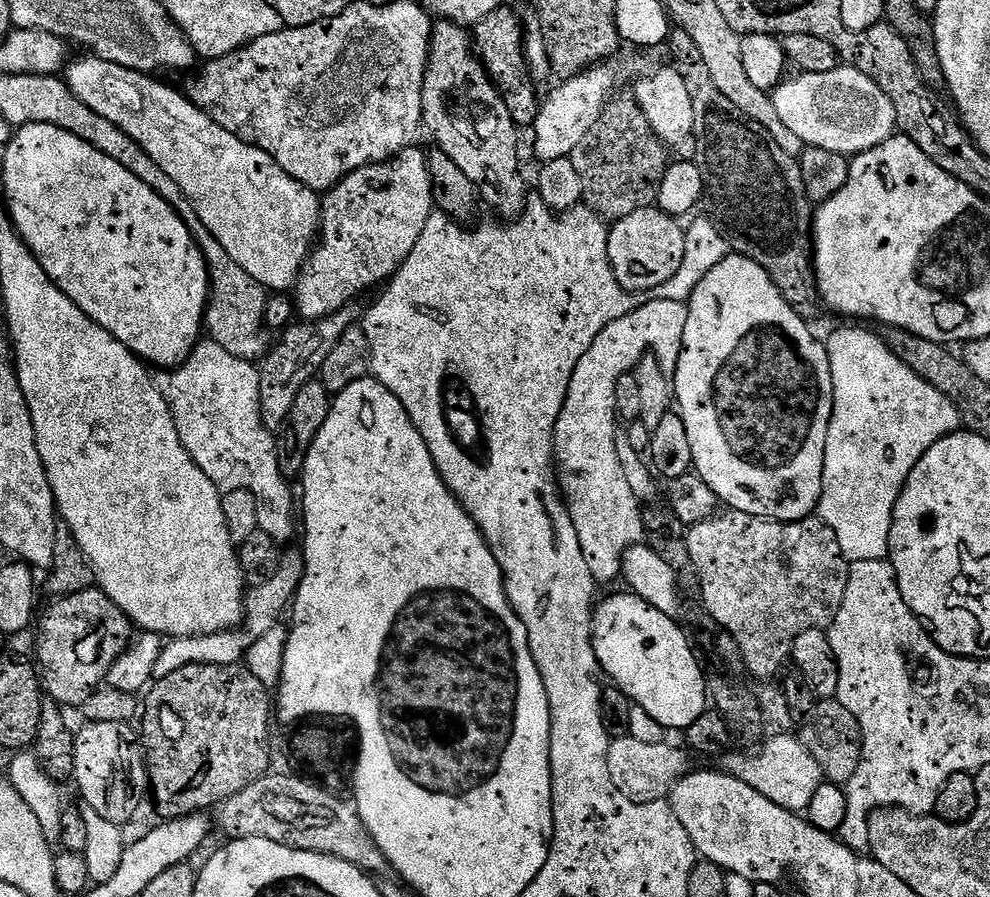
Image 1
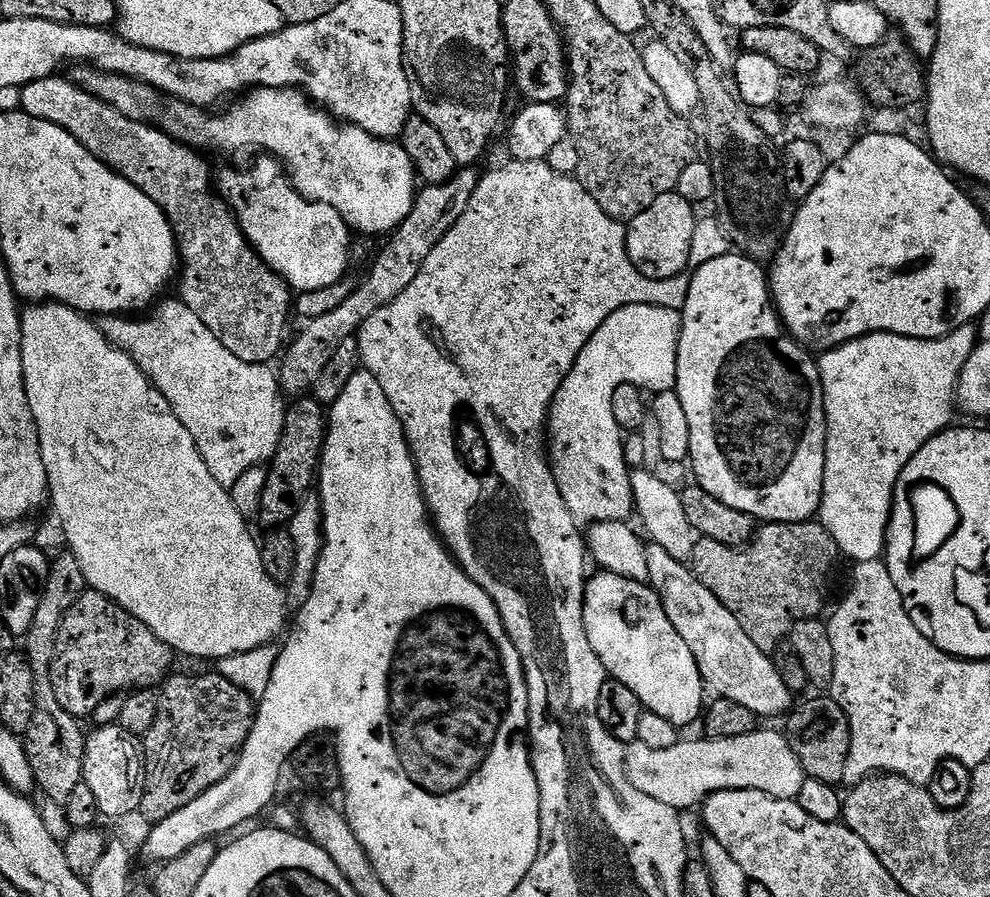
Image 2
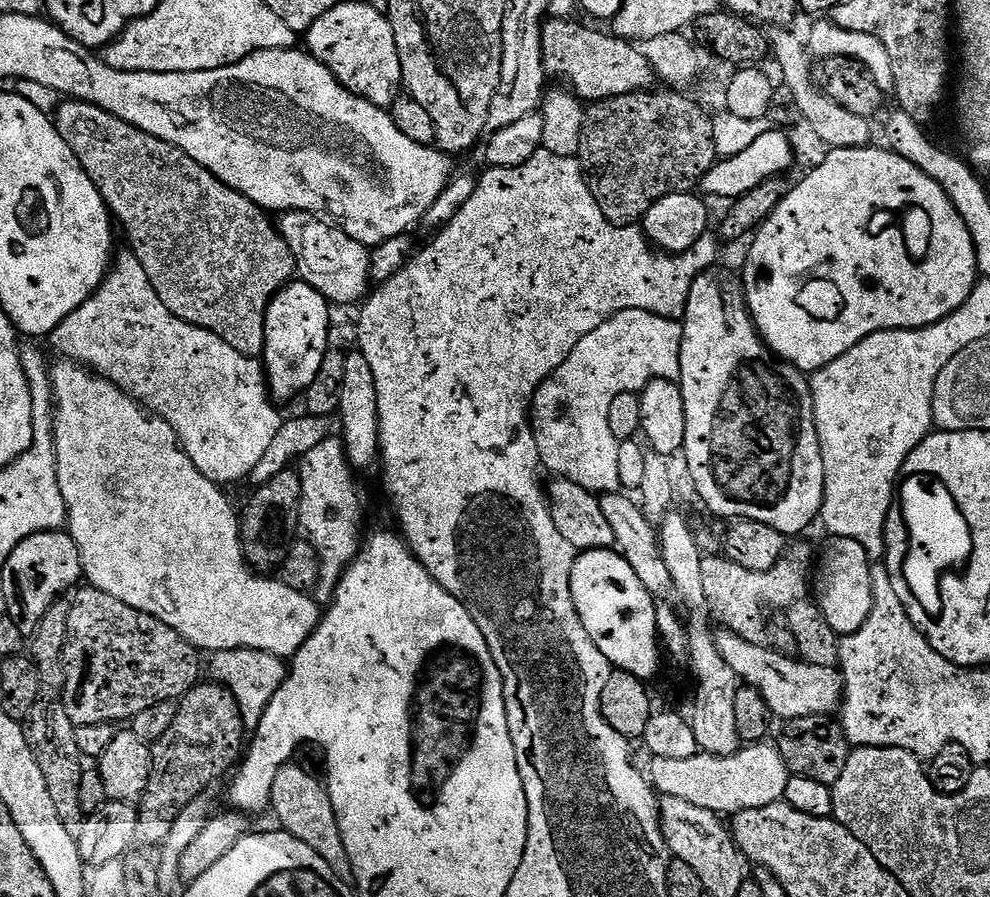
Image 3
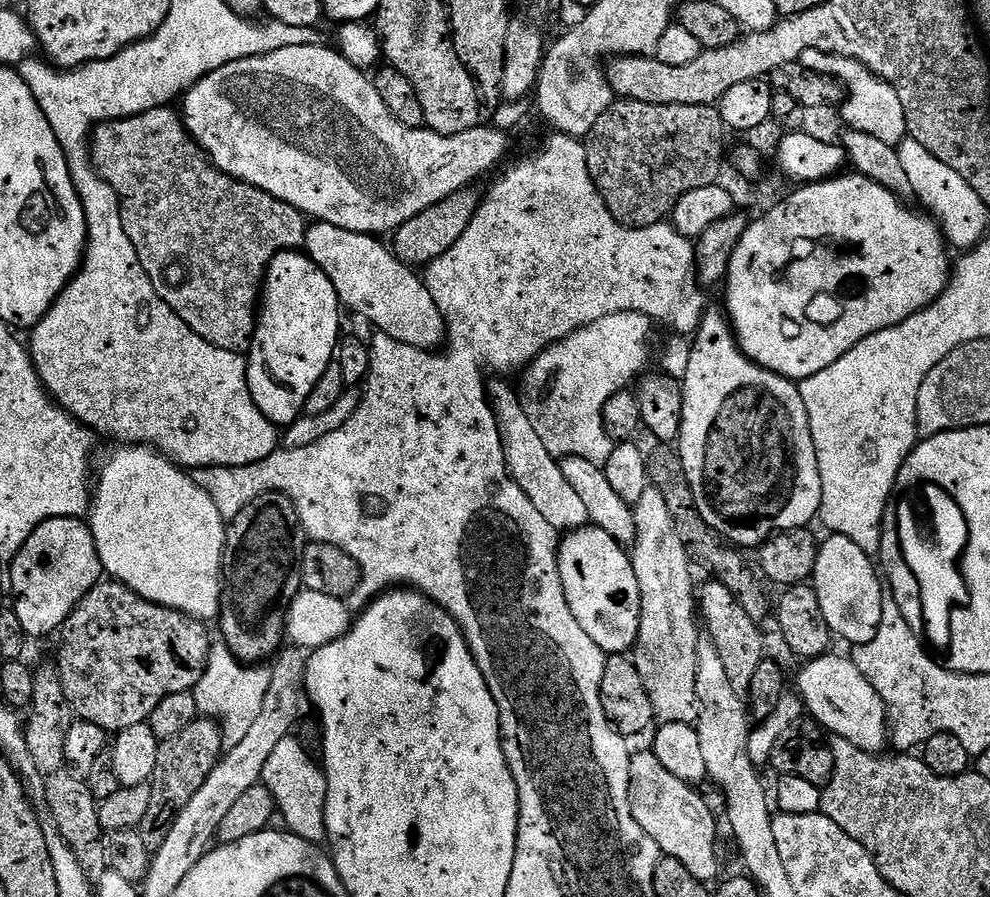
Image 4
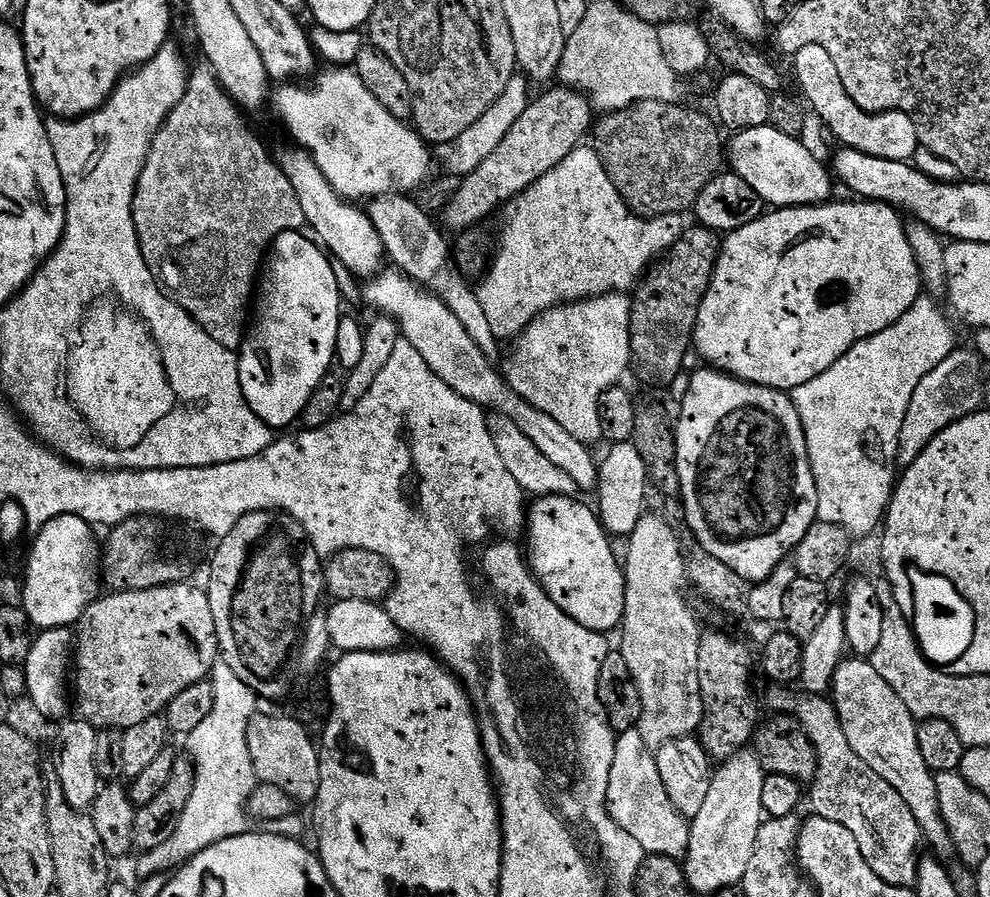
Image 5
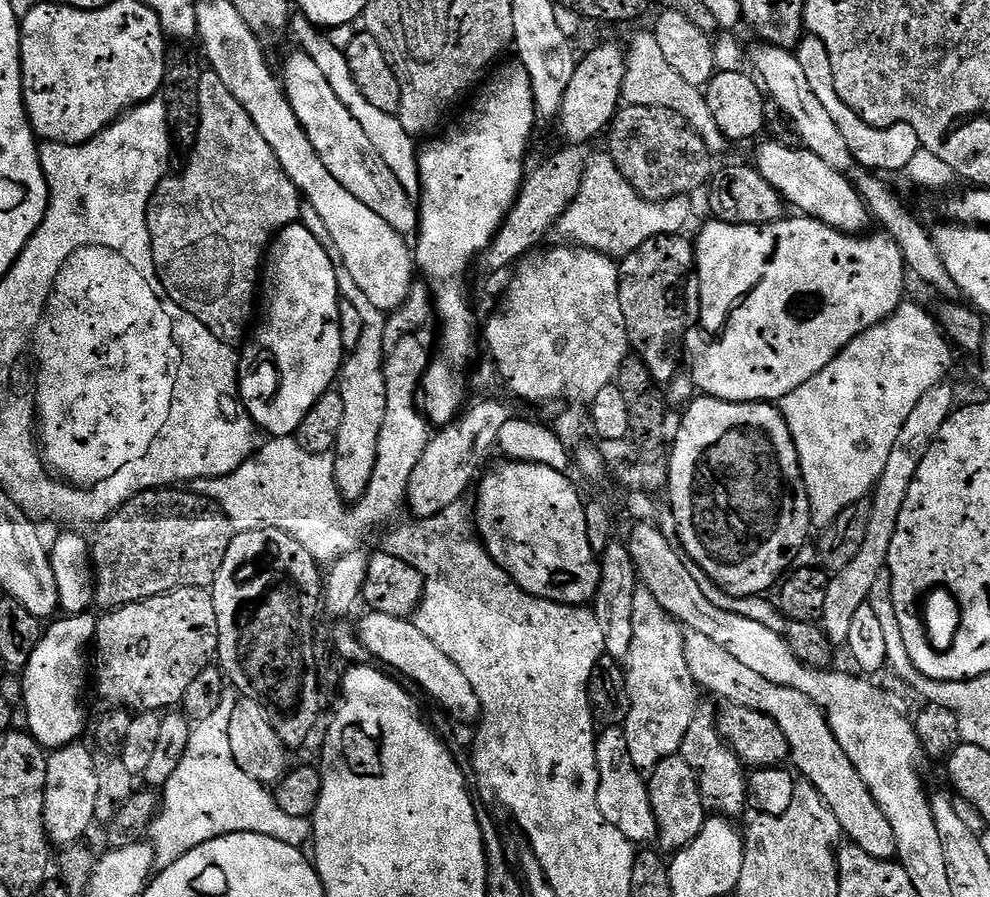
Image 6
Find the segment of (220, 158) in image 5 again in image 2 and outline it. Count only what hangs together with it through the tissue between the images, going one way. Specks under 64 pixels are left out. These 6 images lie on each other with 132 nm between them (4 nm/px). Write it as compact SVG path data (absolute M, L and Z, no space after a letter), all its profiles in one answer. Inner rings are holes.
M57 74L47 76L38 82L30 82L20 89L20 108L26 113L39 120L46 122L54 122L58 126L62 126L74 138L78 138L78 142L82 142L82 146L86 146L86 150L90 150L90 154L94 154L94 158L98 158L106 166L110 166L122 178L126 178L126 182L130 182L134 186L138 186L138 190L142 190L142 194L146 194L146 198L150 198L159 206L166 214L166 218L172 227L172 233L176 236L176 250L178 253L178 284L180 280L180 292L178 299L186 306L190 306L190 310L194 310L194 314L198 314L198 318L202 318L202 322L206 322L206 326L210 326L210 330L214 330L214 338L218 338L218 342L222 342L222 346L226 346L226 350L233 352L238 358L242 358L242 362L250 362L251 364L267 364L271 365L273 361L281 355L282 349L285 347L284 331L288 328L288 312L293 311L294 296L290 291L288 284L277 272L273 272L270 266L264 264L264 259L253 250L248 239L242 234L239 222L236 221L236 215L232 213L223 196L214 187L214 172L208 169L208 164L203 160L201 153L197 149L179 141L174 136L169 136L167 132L159 127L151 128L151 123L142 120L132 120L129 116L122 115L118 110L114 110L114 106L110 106L106 102L102 102L98 98L94 98L86 90L82 90L77 84L72 83L71 79L65 78L63 75Z

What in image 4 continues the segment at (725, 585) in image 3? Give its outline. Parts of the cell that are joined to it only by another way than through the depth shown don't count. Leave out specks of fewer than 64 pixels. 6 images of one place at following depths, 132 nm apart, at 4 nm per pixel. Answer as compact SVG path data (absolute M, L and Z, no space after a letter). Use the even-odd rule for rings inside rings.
M709 579L707 583L701 588L699 585L698 588L698 612L702 617L703 631L707 639L714 642L714 650L718 650L722 666L726 666L726 678L730 678L730 686L734 686L734 690L738 693L747 693L754 678L754 670L758 670L758 662L766 658L764 636L760 633L761 625L753 622L750 614L746 614L746 610L738 606L734 594L730 594L726 586L722 586L714 579Z

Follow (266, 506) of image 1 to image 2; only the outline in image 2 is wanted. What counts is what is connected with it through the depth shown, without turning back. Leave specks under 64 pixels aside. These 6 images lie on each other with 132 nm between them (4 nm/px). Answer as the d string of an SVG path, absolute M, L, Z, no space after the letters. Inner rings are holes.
M167 298L161 299L159 303L151 309L148 315L145 315L143 318L133 318L128 314L106 316L99 321L99 325L100 329L106 334L106 338L109 342L116 348L121 348L127 356L131 356L134 363L137 364L138 367L146 373L149 380L152 381L152 385L164 395L166 402L170 402L174 414L178 414L178 422L182 422L182 426L186 426L186 430L190 430L190 438L194 438L194 442L198 446L198 450L202 454L202 458L206 462L210 474L214 474L214 478L220 484L231 486L238 481L238 478L242 477L242 474L245 474L246 470L250 470L251 467L267 465L280 445L282 430L284 429L284 414L286 411L286 400L282 395L277 373L267 364L242 362L242 358L238 358L233 352L226 350L226 346L222 346L222 342L218 342L218 338L214 338L214 330L210 330L210 326L206 326L206 322L202 322L202 318L198 318L198 314L194 314L194 310L190 310L190 306L186 306L178 298L172 298L172 300L167 300Z

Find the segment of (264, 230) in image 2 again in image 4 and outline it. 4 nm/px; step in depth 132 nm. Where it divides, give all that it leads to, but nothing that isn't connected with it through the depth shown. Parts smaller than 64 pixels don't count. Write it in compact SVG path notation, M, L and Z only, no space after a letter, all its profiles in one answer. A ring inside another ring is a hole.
M316 222L309 227L308 233L304 236L303 251L320 267L322 274L326 274L330 282L334 282L334 290L341 305L347 311L349 308L350 311L357 312L362 319L369 320L374 326L373 329L385 332L390 338L398 338L398 342L406 342L406 346L425 350L439 349L445 343L446 321L434 302L432 291L421 277L419 280L412 273L415 271L409 265L403 264L396 257L396 253L383 239Z

